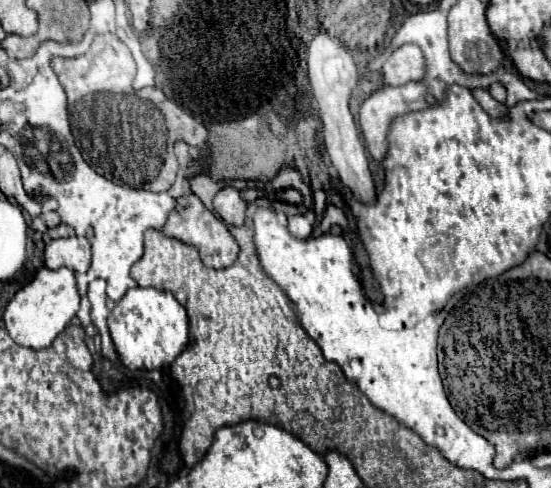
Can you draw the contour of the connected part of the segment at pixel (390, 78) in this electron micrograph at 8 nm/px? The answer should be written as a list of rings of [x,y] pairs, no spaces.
[[[415,45],[397,47],[381,67],[385,85],[405,85],[409,81],[421,81],[425,75],[423,53]]]

